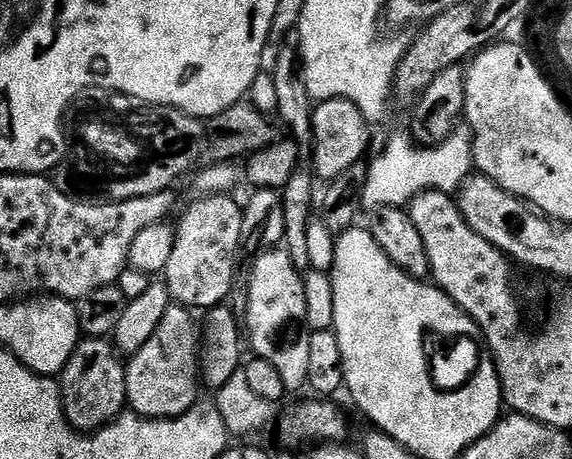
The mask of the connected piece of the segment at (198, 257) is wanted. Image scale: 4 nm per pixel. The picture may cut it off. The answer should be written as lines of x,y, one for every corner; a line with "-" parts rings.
233,195
202,196
195,204
186,208
186,213
176,220
174,230
174,245
172,258
168,258
168,266
164,273
166,289
170,291
170,299
175,305
191,310
209,310
223,303
226,295
229,297
235,291
234,267
238,264
240,255
240,226
242,225
243,205
234,201

